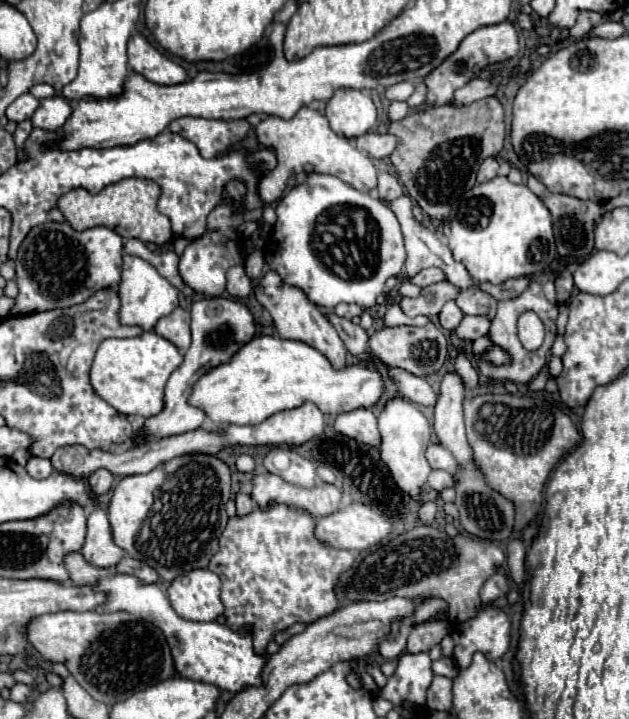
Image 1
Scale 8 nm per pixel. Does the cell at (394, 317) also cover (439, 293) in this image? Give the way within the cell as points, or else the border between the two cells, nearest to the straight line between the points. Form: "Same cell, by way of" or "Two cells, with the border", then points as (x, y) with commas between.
Two cells, with the border (397, 303), (402, 312), (410, 318), (424, 315), (432, 319)

